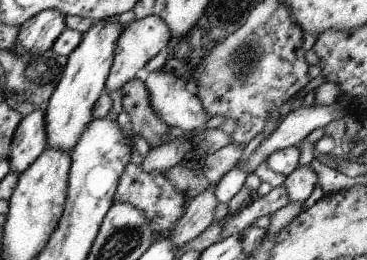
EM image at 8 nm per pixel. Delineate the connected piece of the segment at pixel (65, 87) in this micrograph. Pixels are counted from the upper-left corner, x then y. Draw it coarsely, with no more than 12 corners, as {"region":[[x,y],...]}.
{"region":[[94,20],[43,111],[69,153],[93,119],[123,25]]}

